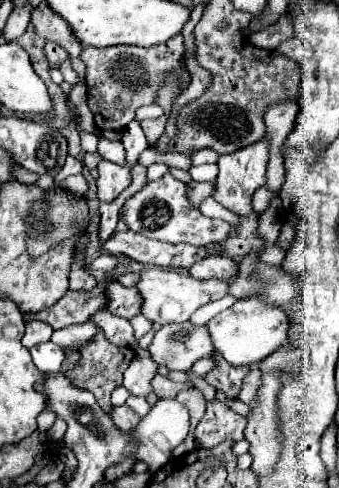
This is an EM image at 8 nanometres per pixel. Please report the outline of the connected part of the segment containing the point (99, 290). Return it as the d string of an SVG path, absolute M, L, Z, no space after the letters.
M104 278L102 282L98 282L94 286L94 290L88 292L68 292L66 296L62 296L52 308L36 312L36 314L24 314L26 320L42 320L48 322L54 330L58 328L66 328L70 324L82 324L86 320L90 320L96 312L104 310L108 304L106 298L106 288L114 278Z

